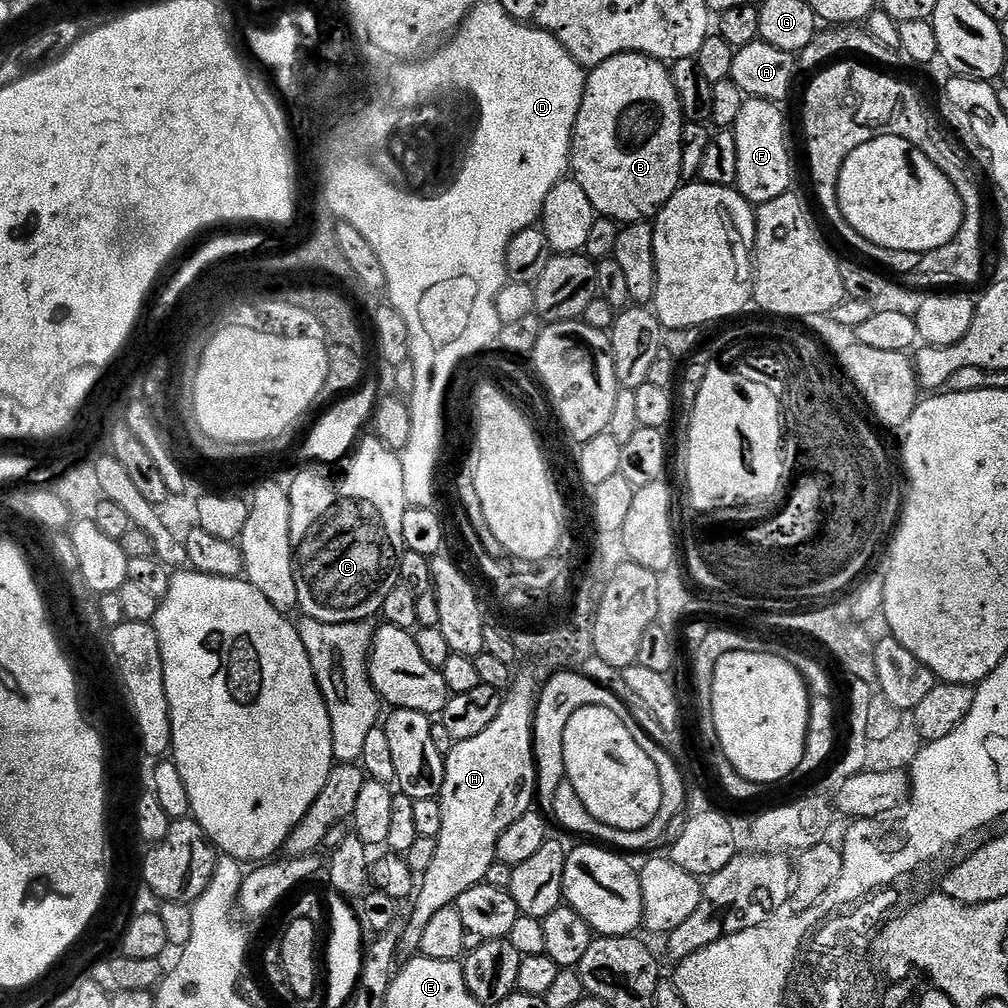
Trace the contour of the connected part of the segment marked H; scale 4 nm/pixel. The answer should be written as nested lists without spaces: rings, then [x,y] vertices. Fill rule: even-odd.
[[[519,676],[511,681],[502,702],[502,710],[498,710],[498,718],[494,718],[494,722],[490,722],[490,726],[486,726],[482,734],[455,741],[453,749],[444,757],[444,781],[438,797],[442,806],[442,834],[438,834],[436,839],[438,851],[434,854],[434,862],[419,881],[420,893],[416,896],[412,917],[404,932],[399,933],[401,957],[411,958],[420,952],[423,935],[438,910],[453,907],[458,897],[470,890],[470,886],[478,886],[487,881],[490,866],[497,861],[498,838],[502,838],[505,830],[518,822],[522,814],[533,811],[537,795],[536,759],[532,753],[532,715],[536,713],[538,684],[528,676]]]

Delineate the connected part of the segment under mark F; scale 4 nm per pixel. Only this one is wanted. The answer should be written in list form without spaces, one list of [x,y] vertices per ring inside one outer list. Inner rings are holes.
[[[745,99],[742,114],[738,114],[735,126],[738,142],[738,178],[735,189],[748,199],[749,204],[759,206],[782,198],[792,187],[792,148],[788,145],[788,128],[784,125],[785,109],[769,100]]]

